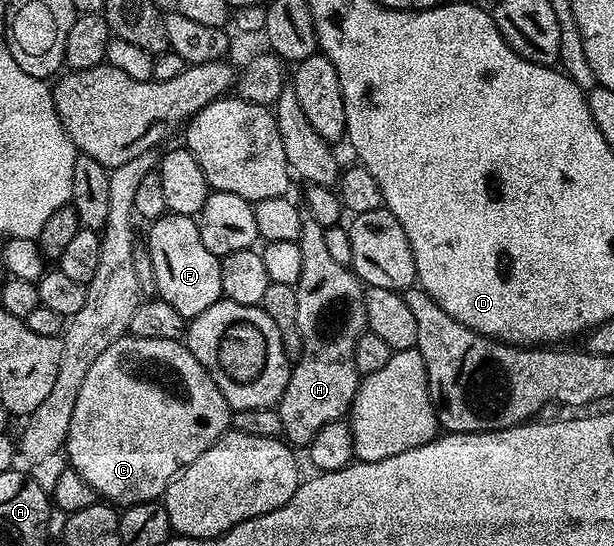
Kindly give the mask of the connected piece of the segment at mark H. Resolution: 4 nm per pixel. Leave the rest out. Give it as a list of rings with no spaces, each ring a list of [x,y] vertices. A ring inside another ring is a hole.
[[[303,217],[303,228],[296,242],[299,252],[303,252],[303,272],[299,272],[295,287],[301,354],[292,363],[287,388],[275,409],[283,420],[284,437],[294,447],[305,448],[323,427],[342,421],[350,413],[359,381],[355,368],[355,344],[367,330],[366,287],[350,267],[337,263],[328,254],[325,227],[313,218]]]

